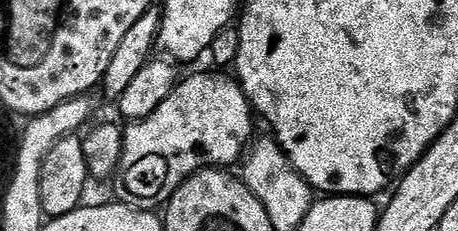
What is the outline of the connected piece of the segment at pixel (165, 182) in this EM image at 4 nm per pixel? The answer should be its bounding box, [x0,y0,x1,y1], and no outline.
[113,71,256,210]

